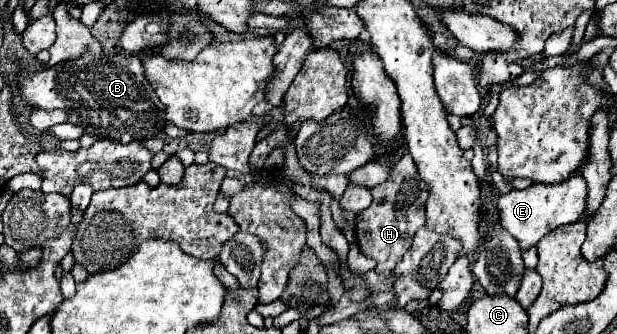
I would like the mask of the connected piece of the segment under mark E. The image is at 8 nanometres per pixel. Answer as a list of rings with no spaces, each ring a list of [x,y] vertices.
[[[572,173],[562,183],[548,183],[548,185],[534,183],[522,191],[512,189],[498,199],[500,223],[512,237],[518,239],[522,249],[528,249],[530,245],[536,245],[546,233],[550,233],[558,225],[578,221],[586,209],[586,197],[588,197],[588,187],[580,173]]]

